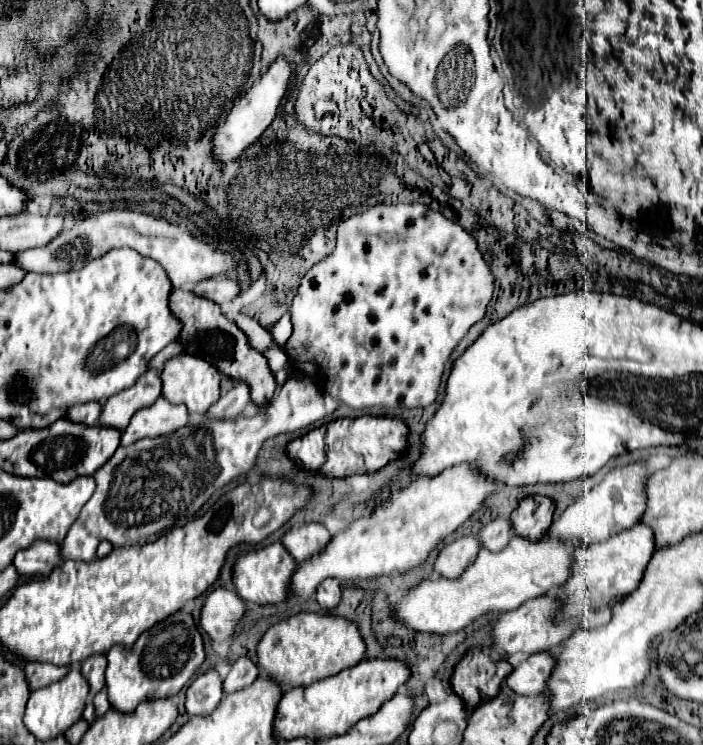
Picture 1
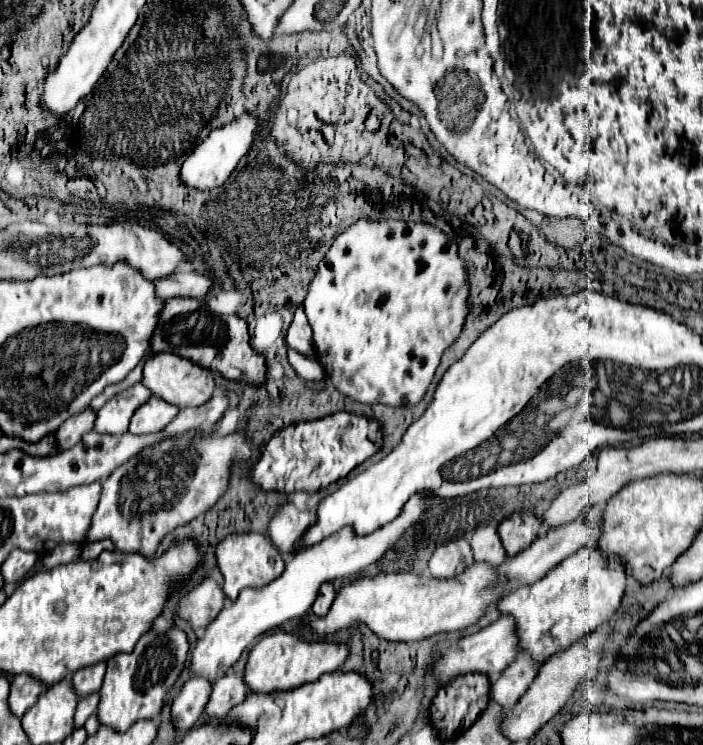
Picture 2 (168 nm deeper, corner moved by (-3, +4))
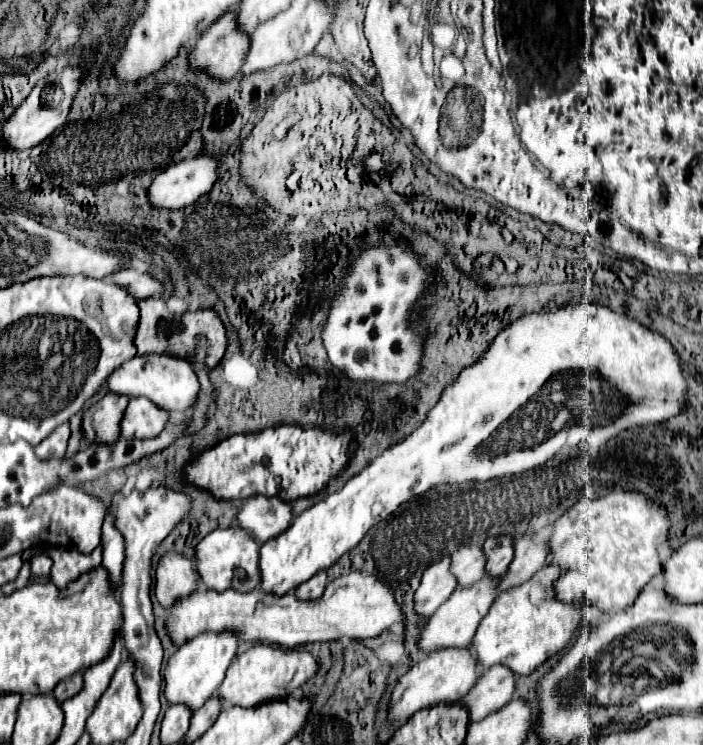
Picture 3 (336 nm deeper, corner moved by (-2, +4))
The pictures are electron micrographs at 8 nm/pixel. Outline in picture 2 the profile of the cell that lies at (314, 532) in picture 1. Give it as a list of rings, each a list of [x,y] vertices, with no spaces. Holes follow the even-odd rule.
[[[291,501],[283,503],[277,507],[275,515],[267,523],[267,535],[275,549],[287,557],[291,555],[293,545],[303,537],[309,525],[315,523],[315,513],[309,511],[299,511]]]

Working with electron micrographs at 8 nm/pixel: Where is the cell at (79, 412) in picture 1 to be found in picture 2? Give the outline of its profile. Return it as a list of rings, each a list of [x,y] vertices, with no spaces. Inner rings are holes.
[[[85,409],[83,413],[67,419],[55,433],[55,441],[59,441],[59,451],[77,445],[77,441],[93,429],[93,421],[95,421],[95,413],[91,409]]]

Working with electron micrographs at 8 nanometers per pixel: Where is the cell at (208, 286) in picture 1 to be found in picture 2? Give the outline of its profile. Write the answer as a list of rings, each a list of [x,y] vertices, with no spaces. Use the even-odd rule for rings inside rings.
[[[183,263],[171,273],[171,277],[165,277],[165,281],[153,281],[153,285],[157,297],[163,301],[171,297],[193,297],[203,301],[211,287],[211,279],[195,273],[189,263]]]

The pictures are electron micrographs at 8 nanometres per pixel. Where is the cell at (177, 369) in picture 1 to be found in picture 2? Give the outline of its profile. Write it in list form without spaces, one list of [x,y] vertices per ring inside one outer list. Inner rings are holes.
[[[153,353],[143,365],[143,379],[141,383],[159,399],[169,401],[177,407],[199,407],[207,403],[213,395],[213,373],[203,369],[175,353]]]

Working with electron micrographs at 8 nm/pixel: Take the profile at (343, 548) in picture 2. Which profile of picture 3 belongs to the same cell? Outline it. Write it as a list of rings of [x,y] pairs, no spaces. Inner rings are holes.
[[[220,631],[220,633],[200,633],[198,637],[186,641],[168,661],[166,673],[164,673],[164,695],[168,703],[186,703],[190,709],[202,707],[202,703],[222,685],[226,669],[236,657],[236,649],[240,645],[240,639],[232,631]]]

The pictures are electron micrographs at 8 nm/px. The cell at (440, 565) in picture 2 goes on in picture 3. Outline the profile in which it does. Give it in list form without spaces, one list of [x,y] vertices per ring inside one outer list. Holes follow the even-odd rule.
[[[446,555],[444,559],[436,561],[434,565],[430,565],[424,575],[422,575],[422,583],[414,595],[416,599],[416,613],[428,617],[432,615],[456,589],[458,581],[452,573],[452,557]]]

